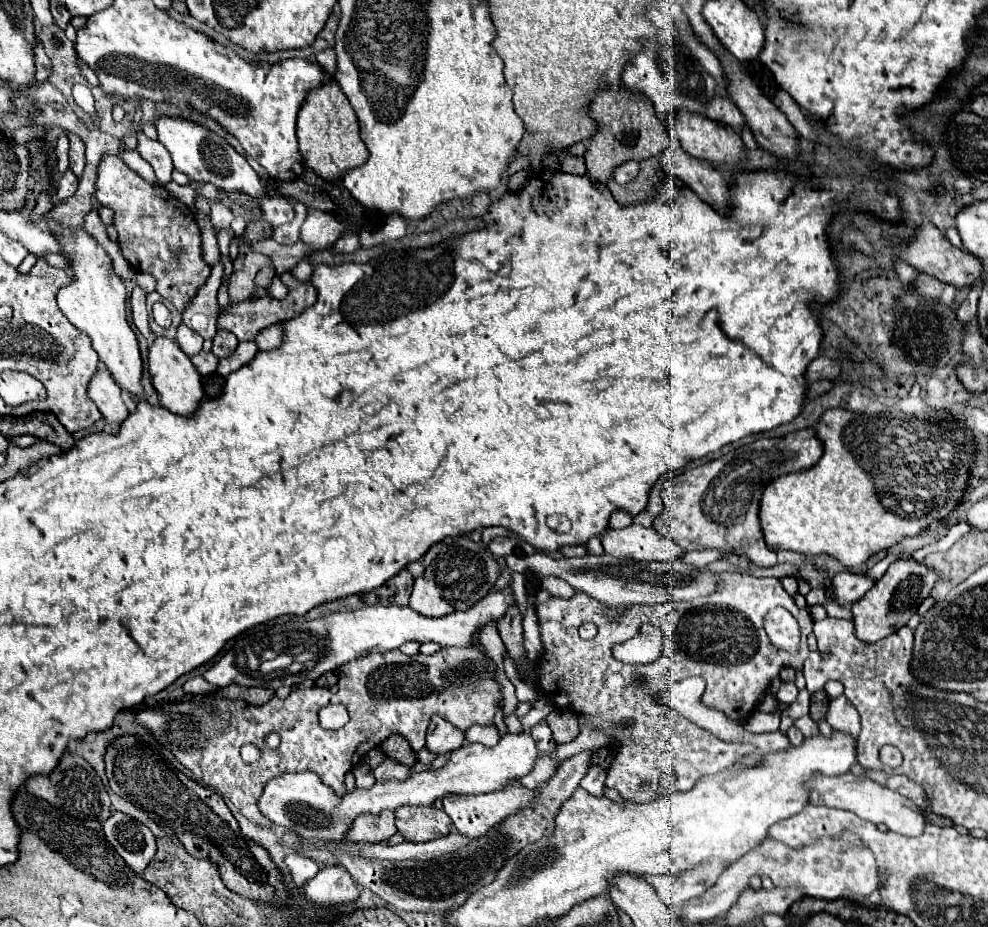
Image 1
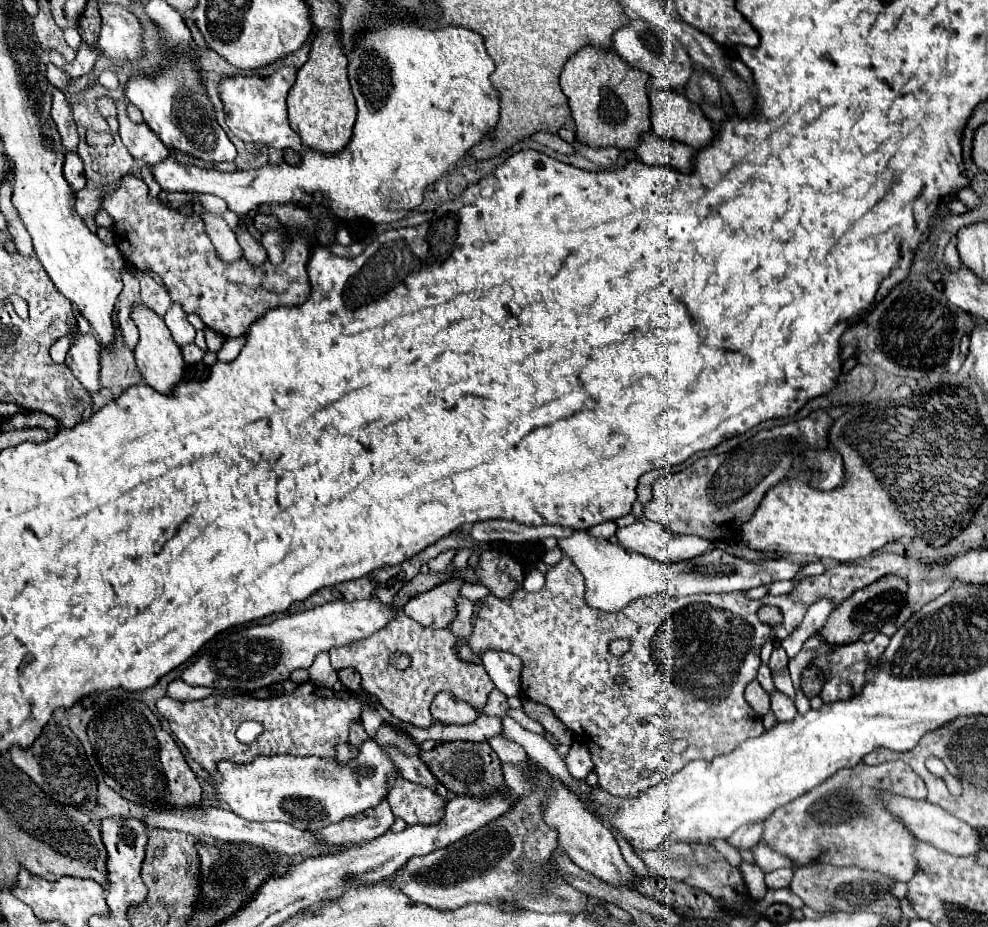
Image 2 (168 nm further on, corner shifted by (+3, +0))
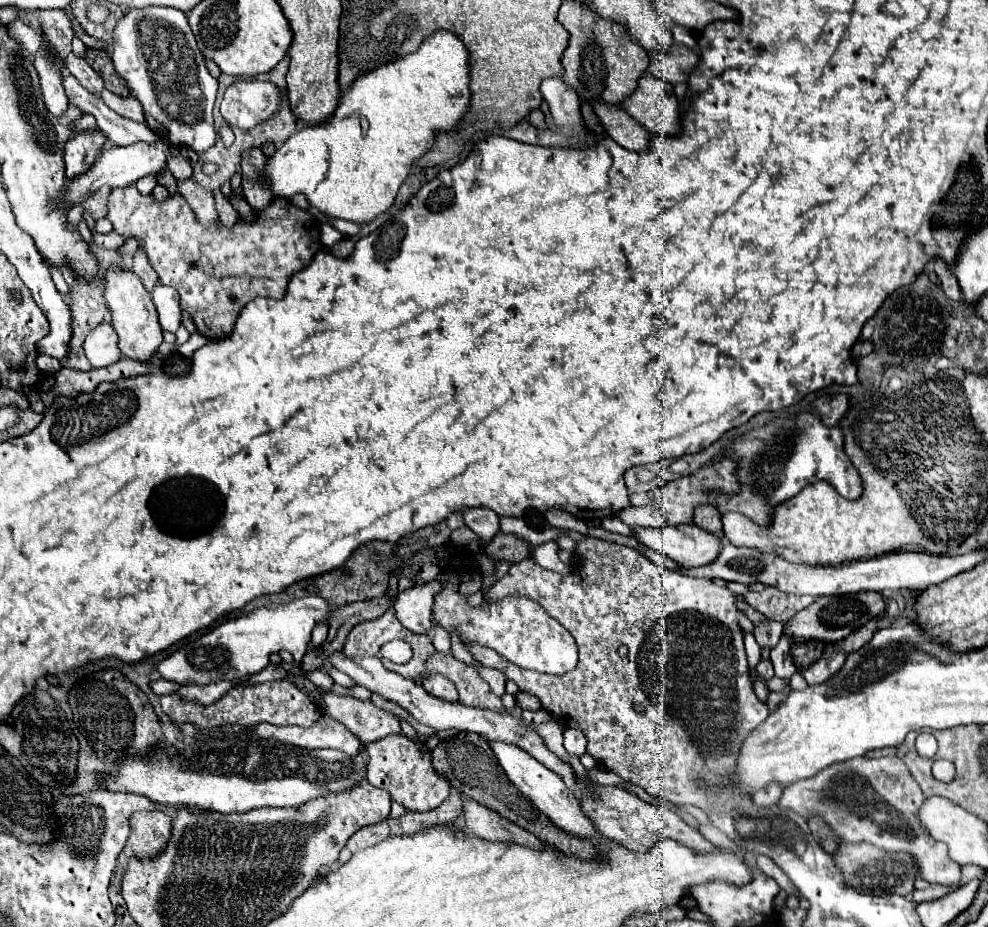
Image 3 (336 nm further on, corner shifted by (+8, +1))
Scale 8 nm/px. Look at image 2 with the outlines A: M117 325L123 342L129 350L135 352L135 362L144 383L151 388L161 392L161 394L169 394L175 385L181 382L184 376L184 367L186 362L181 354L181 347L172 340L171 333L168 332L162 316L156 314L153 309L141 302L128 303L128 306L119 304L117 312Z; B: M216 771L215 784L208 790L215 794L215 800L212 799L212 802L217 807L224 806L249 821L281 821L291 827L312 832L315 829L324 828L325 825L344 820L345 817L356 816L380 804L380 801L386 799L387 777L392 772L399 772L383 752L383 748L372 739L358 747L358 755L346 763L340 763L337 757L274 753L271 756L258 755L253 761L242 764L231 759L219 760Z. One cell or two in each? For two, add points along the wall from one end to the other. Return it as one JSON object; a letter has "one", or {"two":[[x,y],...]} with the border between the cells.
{"A":{"two":[[132,304],[130,319],[135,324],[138,332],[138,339],[135,342],[134,349]]},"B":"one"}

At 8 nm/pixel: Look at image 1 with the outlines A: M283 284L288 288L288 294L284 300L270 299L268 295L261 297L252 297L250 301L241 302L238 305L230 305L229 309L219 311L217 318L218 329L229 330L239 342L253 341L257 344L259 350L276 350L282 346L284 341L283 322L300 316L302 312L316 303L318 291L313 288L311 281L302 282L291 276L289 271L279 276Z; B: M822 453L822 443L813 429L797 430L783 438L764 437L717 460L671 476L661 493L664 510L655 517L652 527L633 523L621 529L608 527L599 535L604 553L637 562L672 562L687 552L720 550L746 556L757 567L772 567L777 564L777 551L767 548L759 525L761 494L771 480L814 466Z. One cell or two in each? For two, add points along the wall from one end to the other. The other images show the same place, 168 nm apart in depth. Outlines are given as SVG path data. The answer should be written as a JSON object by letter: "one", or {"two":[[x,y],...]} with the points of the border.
{"A":{"two":[[282,323],[278,322],[264,327],[253,338],[253,341]]},"B":{"two":[[650,527],[666,538],[671,539],[685,552]]}}

